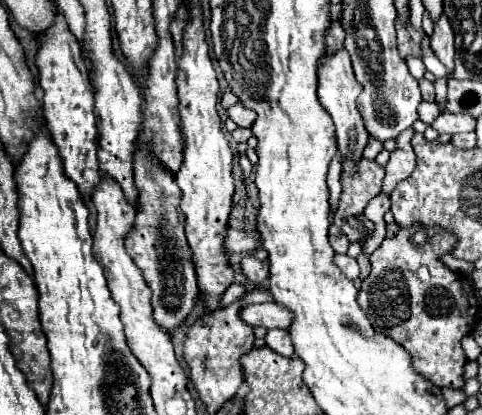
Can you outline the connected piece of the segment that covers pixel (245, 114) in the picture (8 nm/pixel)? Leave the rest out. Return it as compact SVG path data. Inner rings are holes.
M240 102L232 108L228 108L228 116L240 126L240 128L250 128L252 122L256 120L256 114L252 110L246 110Z

